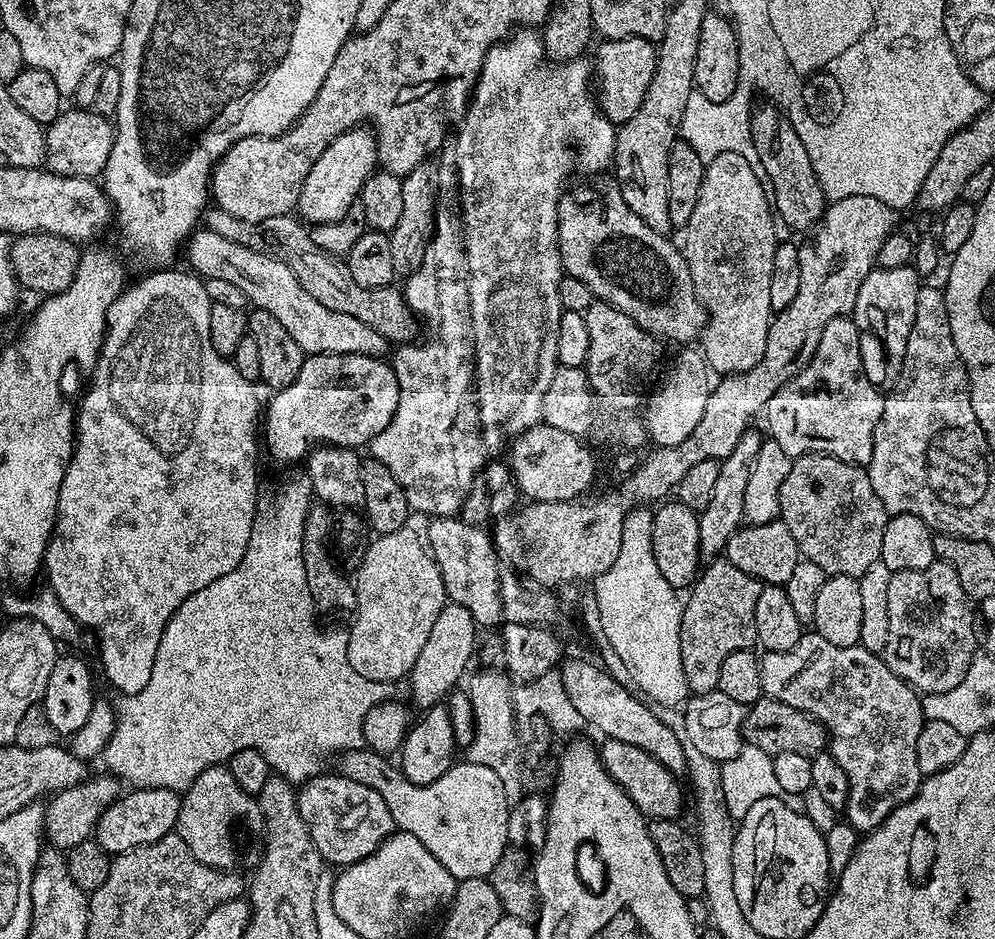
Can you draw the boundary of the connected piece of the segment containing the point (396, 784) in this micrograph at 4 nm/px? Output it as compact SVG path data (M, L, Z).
M368 746L343 753L339 760L339 775L378 790L378 794L382 794L386 802L386 807L390 809L390 818L394 818L397 829L406 834L414 834L414 838L418 838L418 842L422 842L422 846L426 846L426 850L430 850L430 854L434 854L434 858L438 858L438 862L442 862L442 866L450 870L457 882L491 877L494 866L498 866L498 858L502 858L505 848L509 847L506 822L510 805L506 790L502 790L502 782L498 774L494 774L494 770L471 762L456 762L450 770L446 770L446 774L442 774L442 778L429 784L415 784L401 774L395 763L387 764L384 761L387 759L378 758L377 753Z

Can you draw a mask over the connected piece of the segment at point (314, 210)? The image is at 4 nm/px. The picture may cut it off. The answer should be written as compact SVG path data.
M357 126L346 130L318 154L318 162L310 166L306 182L296 200L296 208L301 221L309 225L338 222L352 204L357 203L366 178L377 171L376 134L371 127Z

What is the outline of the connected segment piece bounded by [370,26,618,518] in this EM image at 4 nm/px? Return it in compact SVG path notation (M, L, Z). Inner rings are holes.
M524 26L513 31L510 38L505 38L492 45L486 54L482 70L472 90L472 99L468 101L468 109L460 117L454 131L447 137L446 143L438 156L438 190L436 191L436 226L432 230L432 238L428 241L422 262L416 271L407 277L402 284L405 302L423 323L432 327L436 337L428 340L419 348L419 343L401 343L395 350L400 360L424 360L424 368L420 364L395 365L396 377L400 383L398 410L394 418L390 418L390 426L382 430L372 439L370 445L371 459L382 462L394 478L403 486L408 499L409 509L413 513L425 512L425 517L456 516L464 504L466 494L474 482L474 478L496 456L505 451L506 445L517 438L528 428L541 423L543 396L551 389L555 370L558 367L558 326L560 325L560 299L558 298L558 282L566 275L560 261L560 247L556 244L558 234L558 202L565 191L564 179L568 172L604 172L613 167L614 150L616 149L617 125L604 117L597 101L588 93L588 84L593 83L594 68L587 59L566 60L552 63L544 54L544 42L539 31Z

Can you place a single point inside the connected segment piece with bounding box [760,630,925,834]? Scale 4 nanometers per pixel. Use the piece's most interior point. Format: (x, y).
(873, 717)

